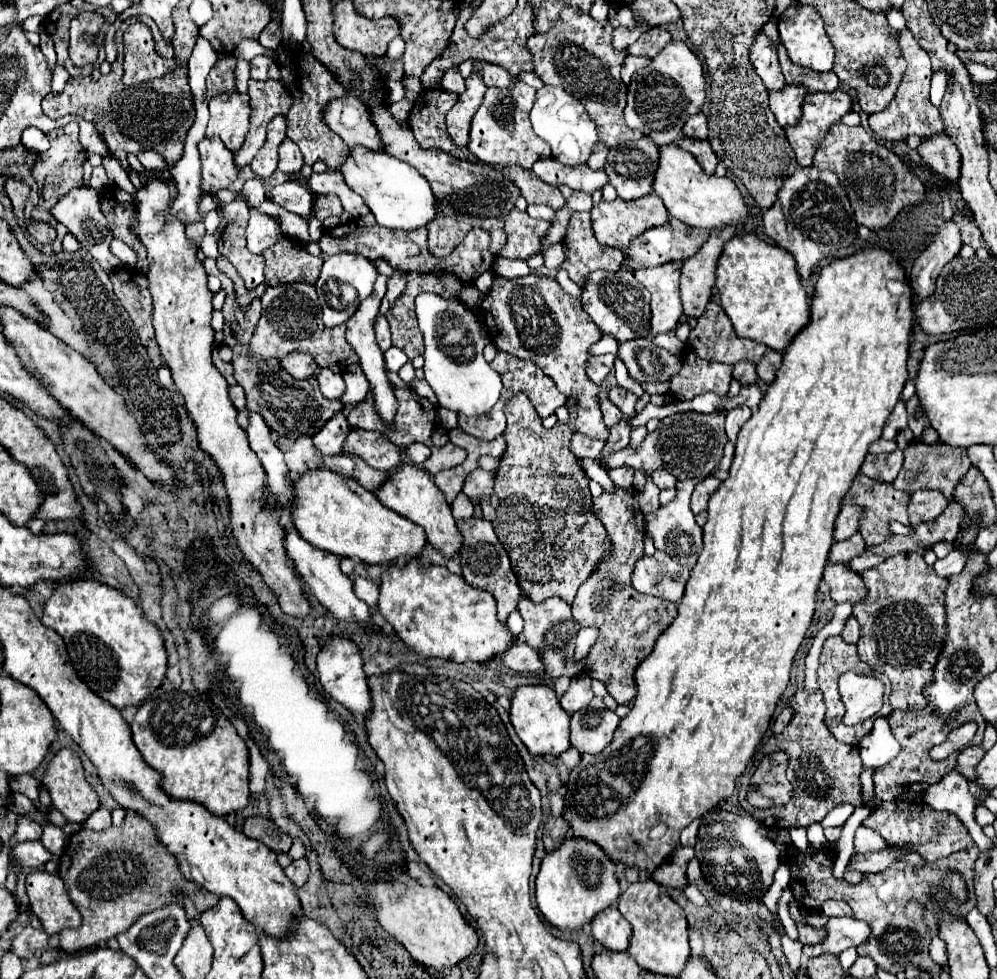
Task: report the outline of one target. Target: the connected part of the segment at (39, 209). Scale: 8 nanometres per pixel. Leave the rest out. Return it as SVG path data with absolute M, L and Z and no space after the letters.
M70 122L70 124L62 126L62 128L52 130L52 132L48 134L48 138L50 138L50 144L52 144L52 146L50 146L48 152L38 154L38 160L36 160L34 170L32 170L32 174L38 174L38 176L42 174L42 180L38 182L38 184L42 184L42 188L40 188L40 190L42 190L42 192L40 192L40 200L42 200L42 202L39 202L33 210L31 221L46 222L56 228L56 242L53 242L50 246L42 246L42 252L44 254L57 254L63 251L62 238L68 234L68 230L66 230L66 226L58 224L58 222L48 214L48 210L50 210L66 192L70 192L72 188L82 186L82 164L84 164L84 160L86 160L86 150L82 148L82 144L80 144L80 140L78 140L78 124L76 124L76 122Z

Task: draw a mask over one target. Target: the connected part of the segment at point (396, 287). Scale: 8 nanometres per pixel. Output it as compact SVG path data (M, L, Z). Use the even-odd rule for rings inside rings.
M394 274L394 276L388 280L388 292L386 292L384 300L382 300L380 314L386 314L386 312L392 308L392 304L396 302L396 298L404 292L404 286L406 286L406 276L402 276L402 274Z

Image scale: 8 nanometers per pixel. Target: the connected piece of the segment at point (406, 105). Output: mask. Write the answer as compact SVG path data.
M400 100L396 104L390 104L390 114L398 120L398 122L404 122L410 114L410 108L412 108L412 102L408 100Z

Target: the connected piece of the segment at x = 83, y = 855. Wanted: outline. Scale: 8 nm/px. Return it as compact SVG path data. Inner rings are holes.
M128 810L124 826L112 826L100 832L86 828L74 832L60 856L58 874L82 914L82 926L78 930L62 930L58 934L64 952L80 952L126 932L140 916L176 902L174 892L186 894L198 912L214 908L220 900L180 874L176 858L158 842L154 828L132 810Z

